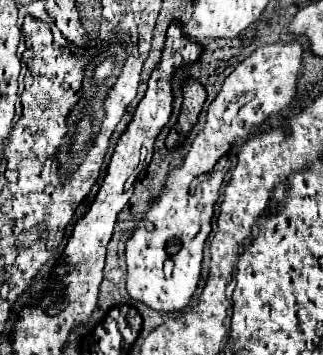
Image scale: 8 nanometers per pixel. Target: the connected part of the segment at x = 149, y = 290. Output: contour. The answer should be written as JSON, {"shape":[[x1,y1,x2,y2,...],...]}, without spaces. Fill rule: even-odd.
{"shape":[[299,41,289,43,267,43,257,47,247,59,243,59,233,73,223,81,223,87,215,101,207,111,207,123,203,127,203,135,197,135,183,165,169,173,167,185,159,195,159,201,149,207,143,217,143,223,137,227,133,237,125,245,127,255,127,293,155,311,181,311,189,305,191,297,197,291,201,263,203,263,203,247,205,239,211,233,211,217,215,213,215,203,219,199,221,181,226,171,217,171,215,165,221,157,225,157,235,139,247,139,265,119,277,115,283,107,291,105,297,97,297,83,303,73,303,45]]}

